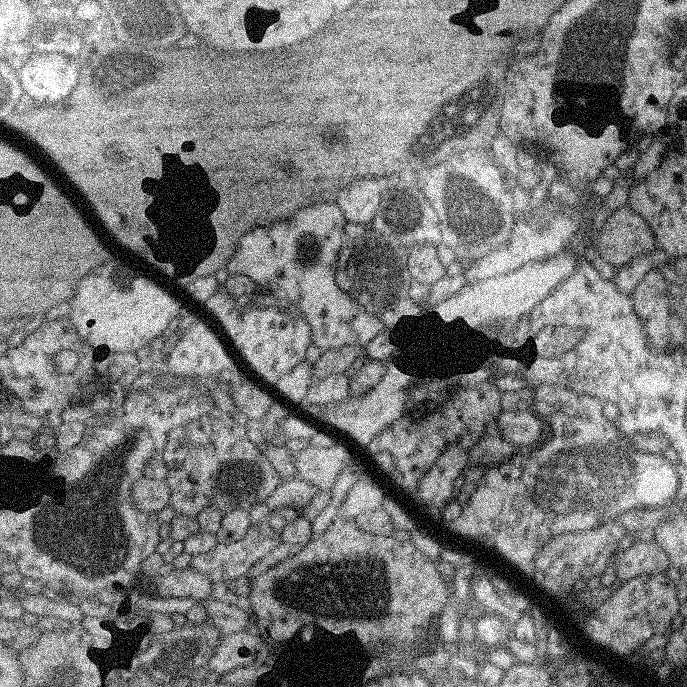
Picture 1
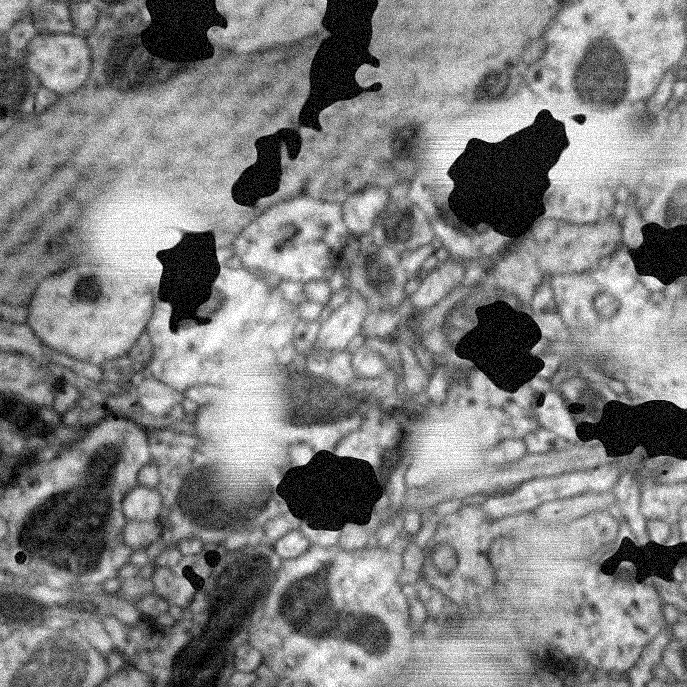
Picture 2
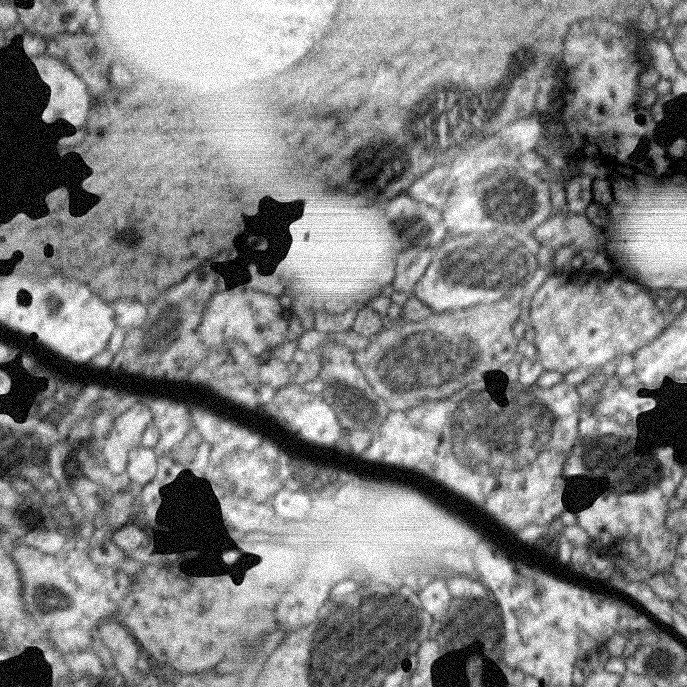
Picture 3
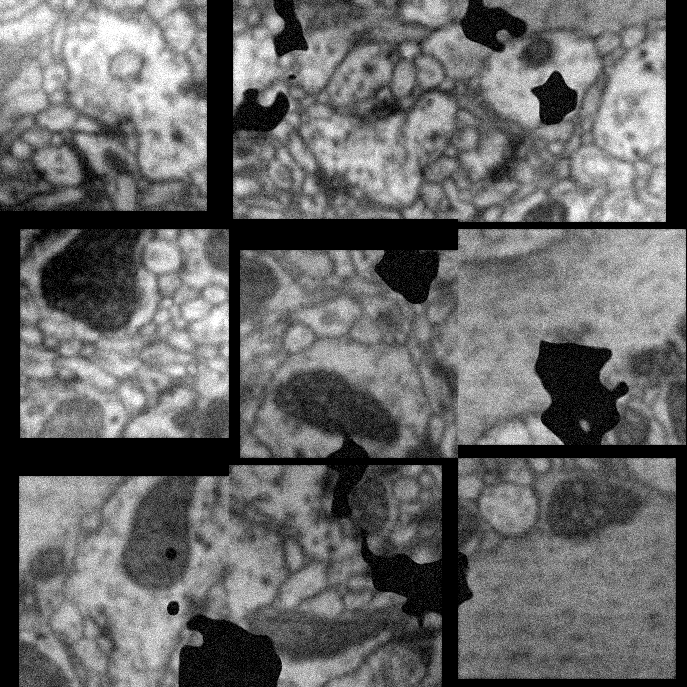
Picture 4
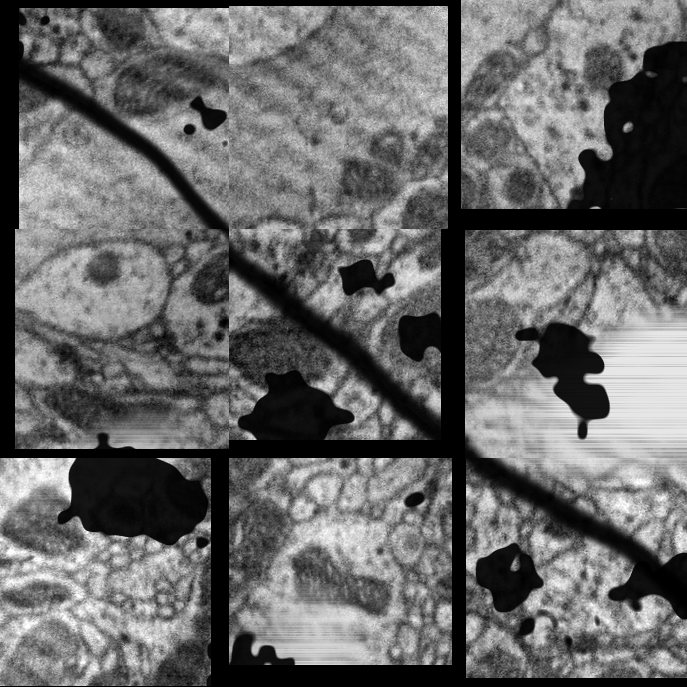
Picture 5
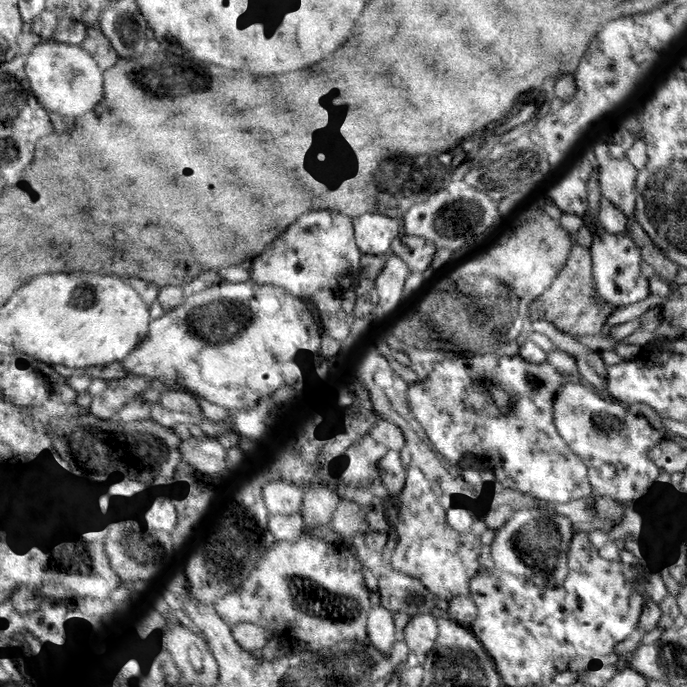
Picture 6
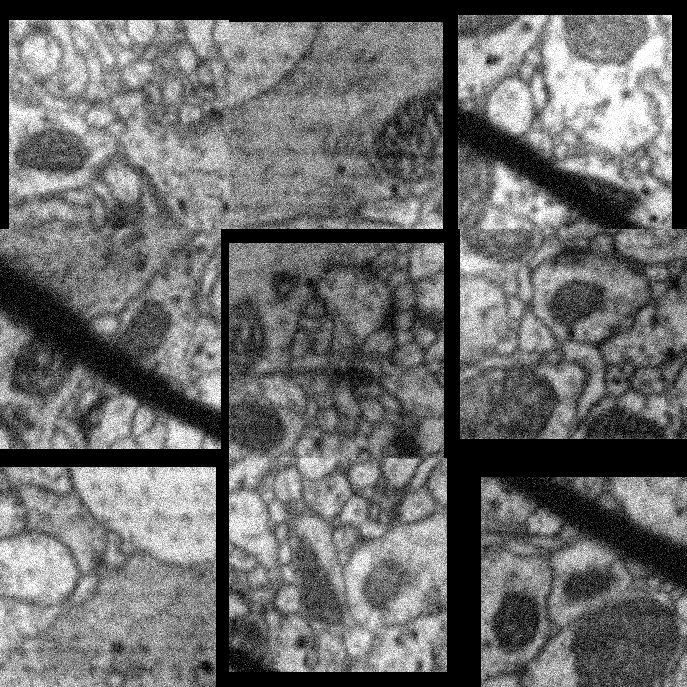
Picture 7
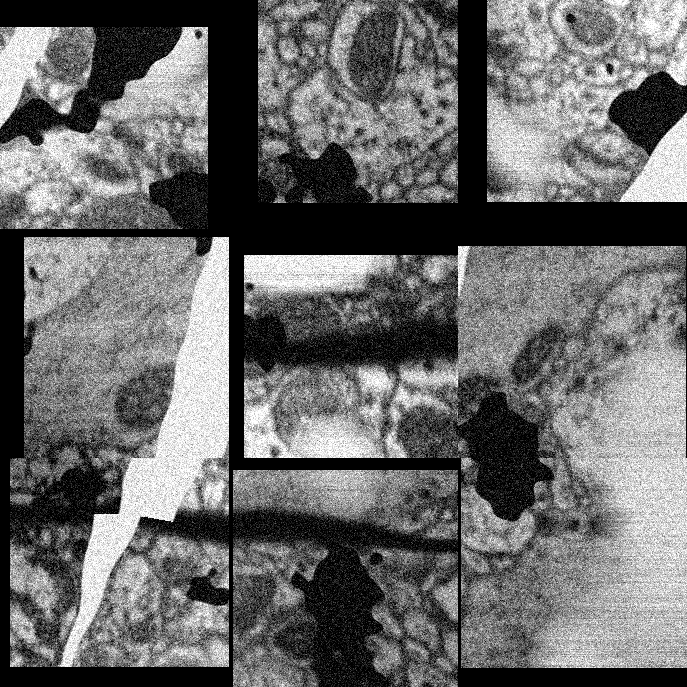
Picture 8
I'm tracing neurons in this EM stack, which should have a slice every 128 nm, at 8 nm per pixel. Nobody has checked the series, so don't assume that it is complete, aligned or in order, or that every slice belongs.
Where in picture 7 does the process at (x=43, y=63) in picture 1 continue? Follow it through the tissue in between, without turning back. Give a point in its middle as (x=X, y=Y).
(x=33, y=567)

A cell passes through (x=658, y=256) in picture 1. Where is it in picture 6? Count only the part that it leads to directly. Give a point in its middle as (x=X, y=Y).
(x=617, y=182)

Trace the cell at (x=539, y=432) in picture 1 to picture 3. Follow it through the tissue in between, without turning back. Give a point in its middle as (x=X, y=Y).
(x=620, y=479)

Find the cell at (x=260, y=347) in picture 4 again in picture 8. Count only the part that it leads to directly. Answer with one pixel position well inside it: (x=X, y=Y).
(x=574, y=110)

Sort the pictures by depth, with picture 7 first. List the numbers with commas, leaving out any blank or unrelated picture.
7, 3, 8, 6, 5, 2, 4, 1

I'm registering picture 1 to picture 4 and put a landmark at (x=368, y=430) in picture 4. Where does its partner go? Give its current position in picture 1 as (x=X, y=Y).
(x=372, y=621)

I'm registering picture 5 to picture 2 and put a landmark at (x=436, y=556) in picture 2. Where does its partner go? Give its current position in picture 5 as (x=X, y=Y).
(x=445, y=515)

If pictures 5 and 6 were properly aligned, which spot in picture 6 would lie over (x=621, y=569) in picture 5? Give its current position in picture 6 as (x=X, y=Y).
(x=589, y=595)

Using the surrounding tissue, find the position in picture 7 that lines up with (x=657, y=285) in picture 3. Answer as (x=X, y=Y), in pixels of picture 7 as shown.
(x=659, y=261)

